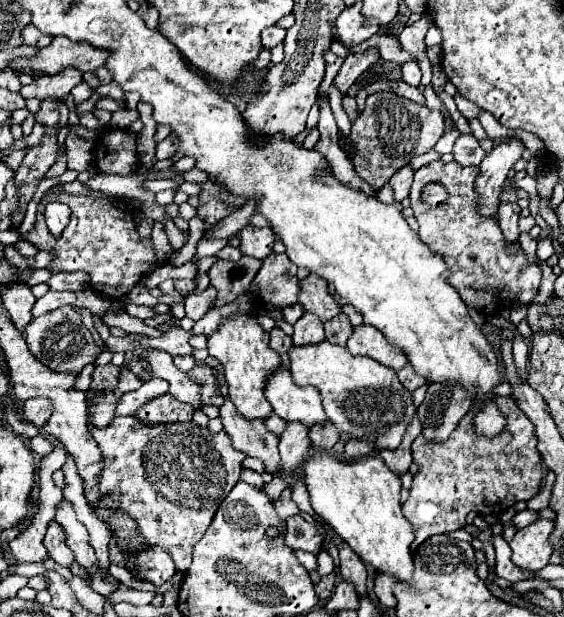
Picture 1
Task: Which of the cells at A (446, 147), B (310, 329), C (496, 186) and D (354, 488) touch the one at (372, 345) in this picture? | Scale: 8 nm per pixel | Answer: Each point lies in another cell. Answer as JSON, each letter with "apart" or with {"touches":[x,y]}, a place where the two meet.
{"A":"apart","B":"apart","C":"apart","D":"apart"}

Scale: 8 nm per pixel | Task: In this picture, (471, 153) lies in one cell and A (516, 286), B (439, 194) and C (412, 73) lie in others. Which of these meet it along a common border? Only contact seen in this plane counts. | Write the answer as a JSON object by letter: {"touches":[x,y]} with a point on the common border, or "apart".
{"A":{"touches":[464,166]},"B":"apart","C":"apart"}

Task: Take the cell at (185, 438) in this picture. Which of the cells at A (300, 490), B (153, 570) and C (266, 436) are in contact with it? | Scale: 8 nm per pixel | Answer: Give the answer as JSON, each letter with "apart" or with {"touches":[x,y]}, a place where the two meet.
{"A":"apart","B":{"touches":[167,553]},"C":{"touches":[232,443]}}

